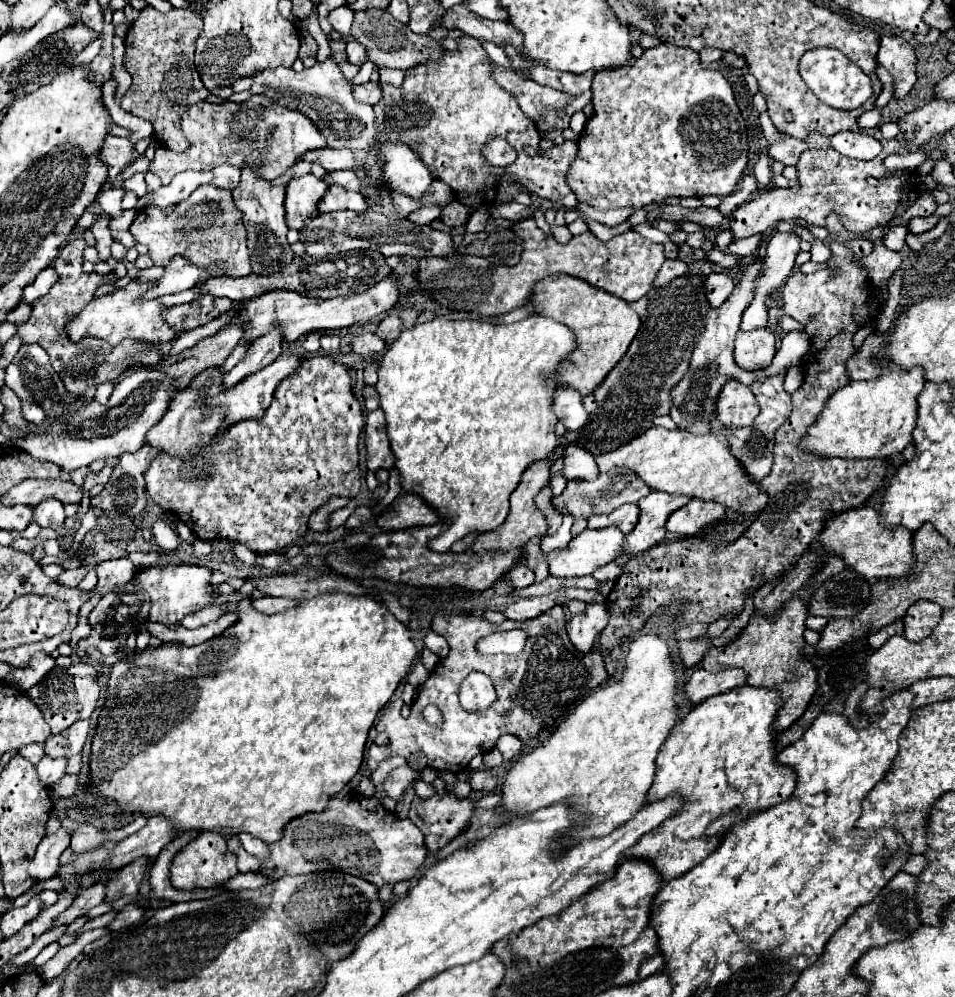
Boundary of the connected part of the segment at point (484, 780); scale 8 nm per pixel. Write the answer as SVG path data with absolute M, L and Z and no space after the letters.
M478 769L478 771L472 771L470 775L470 787L474 791L494 791L496 779L490 773L490 769Z

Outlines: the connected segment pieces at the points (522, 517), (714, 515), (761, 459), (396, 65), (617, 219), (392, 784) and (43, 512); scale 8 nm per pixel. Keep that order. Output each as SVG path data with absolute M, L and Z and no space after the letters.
M558 445L558 449L554 451L554 455L552 455L550 459L534 463L534 465L524 473L520 485L516 487L516 491L512 493L512 499L510 499L510 503L512 503L510 515L506 517L506 521L504 521L498 529L488 531L488 533L480 533L480 535L476 537L474 545L470 547L474 553L486 553L486 551L502 551L502 553L506 553L508 549L510 549L510 551L522 551L522 549L526 547L526 543L528 543L532 537L542 537L542 535L546 533L548 525L546 525L546 519L544 519L542 511L538 511L538 507L534 505L534 497L536 497L538 491L548 483L548 469L550 469L552 461L562 455L562 451L564 451L564 445Z
M690 501L670 515L666 529L674 535L698 535L704 527L722 521L724 515L726 509L722 509L722 505L702 505L702 501Z
M780 371L778 375L772 375L772 377L764 377L764 379L758 379L750 385L752 393L756 395L756 401L760 405L760 413L756 417L756 421L750 425L750 427L728 427L728 445L730 445L730 453L738 459L738 463L742 465L742 469L754 479L754 481L762 481L770 469L772 469L772 463L774 463L774 433L776 433L776 427L780 427L788 415L790 415L790 395L784 391L784 377L786 377L786 371Z
M384 9L378 11L356 11L354 23L350 29L350 37L368 47L368 59L376 67L390 67L390 69L412 69L424 65L428 61L438 61L444 55L444 47L440 41L434 41L426 35L416 35L408 29L408 25L396 21Z
M580 203L576 207L580 213L584 213L586 217L590 217L592 221L598 221L598 223L604 223L604 225L618 225L618 223L624 223L632 217L632 213L636 209L632 207L626 207L626 209L616 209L616 211L596 211L594 207L590 207L588 203Z
M402 765L402 767L396 767L394 771L390 771L388 779L378 787L378 791L384 791L384 795L392 797L392 799L398 799L408 785L412 785L412 781L418 779L418 773L412 771L412 767L408 765Z
M42 501L34 507L34 521L40 527L50 527L50 529L60 529L64 525L64 505L60 501Z

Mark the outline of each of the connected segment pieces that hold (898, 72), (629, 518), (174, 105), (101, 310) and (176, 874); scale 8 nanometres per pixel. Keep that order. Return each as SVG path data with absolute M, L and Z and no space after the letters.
M882 37L877 59L894 78L894 99L906 97L916 83L914 47L908 45L902 37Z
M622 505L622 509L606 515L606 517L590 517L588 529L604 529L604 527L618 527L624 535L634 529L638 523L638 505Z
M146 5L140 13L140 17L130 25L128 33L126 33L126 55L124 55L124 67L126 71L132 75L132 85L126 91L126 95L120 101L120 107L126 113L138 115L148 119L154 125L154 137L162 147L168 147L172 151L186 151L188 149L188 141L180 129L180 117L182 113L198 103L204 101L212 92L204 87L204 83L200 81L198 71L194 69L194 39L198 37L198 33L202 31L202 19L198 13L190 11L190 9L172 9L168 13L160 13L154 7Z
M128 283L124 289L118 289L110 295L92 299L68 325L66 325L66 337L70 341L80 341L84 337L98 337L106 341L108 345L116 347L120 341L140 341L144 345L156 345L156 343L168 343L174 339L174 331L162 321L162 309L164 305L158 301L144 301L140 303L142 293L154 283Z
M202 833L192 839L172 861L170 865L170 883L178 891L194 891L194 889L210 889L226 883L238 873L236 855L228 851L226 839L218 833Z

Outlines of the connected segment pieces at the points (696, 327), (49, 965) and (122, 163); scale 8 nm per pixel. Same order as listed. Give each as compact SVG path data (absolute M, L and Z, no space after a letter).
M690 273L684 275L684 277L674 279L666 287L652 289L646 297L638 299L630 307L640 315L642 327L640 327L638 335L634 337L626 357L622 357L622 361L614 367L614 371L608 373L606 381L596 389L594 397L596 397L598 407L588 417L588 423L582 427L582 431L578 431L580 439L576 443L582 449L594 453L596 457L626 445L634 437L638 437L644 431L648 431L652 421L654 421L654 417L670 413L670 391L682 379L682 375L688 369L688 361L690 361L692 349L698 343L698 337L702 335L704 317L706 317L706 313L710 309L710 305L706 301L706 293L704 293L704 277L702 275L690 275Z
M94 929L94 931L82 933L72 945L62 947L50 961L46 961L42 967L38 967L36 973L38 973L44 981L52 981L54 977L58 977L58 975L68 967L68 963L70 963L72 959L76 959L76 957L82 953L82 949L84 949L88 943L92 943L94 939L100 939L102 935L108 935L108 929Z
M108 135L100 147L100 161L108 167L108 179L116 179L132 161L134 161L134 145L124 137Z

